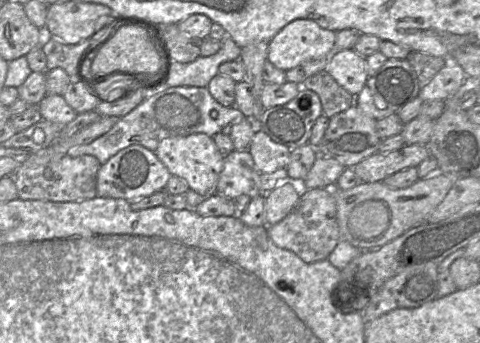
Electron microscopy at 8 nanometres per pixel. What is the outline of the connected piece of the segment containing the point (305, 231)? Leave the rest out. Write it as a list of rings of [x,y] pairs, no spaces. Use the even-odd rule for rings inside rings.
[[[334,188],[308,189],[280,222],[267,225],[273,243],[295,253],[306,263],[325,260],[340,241]]]

